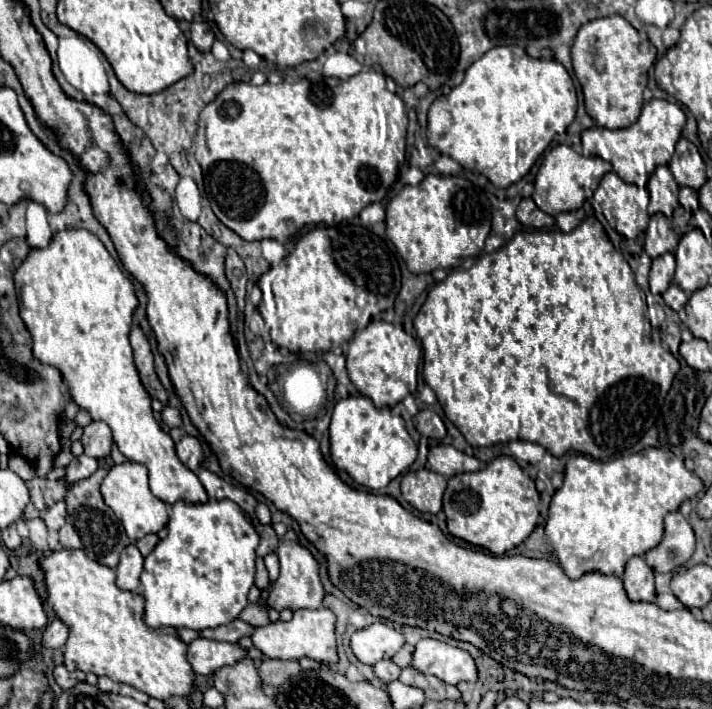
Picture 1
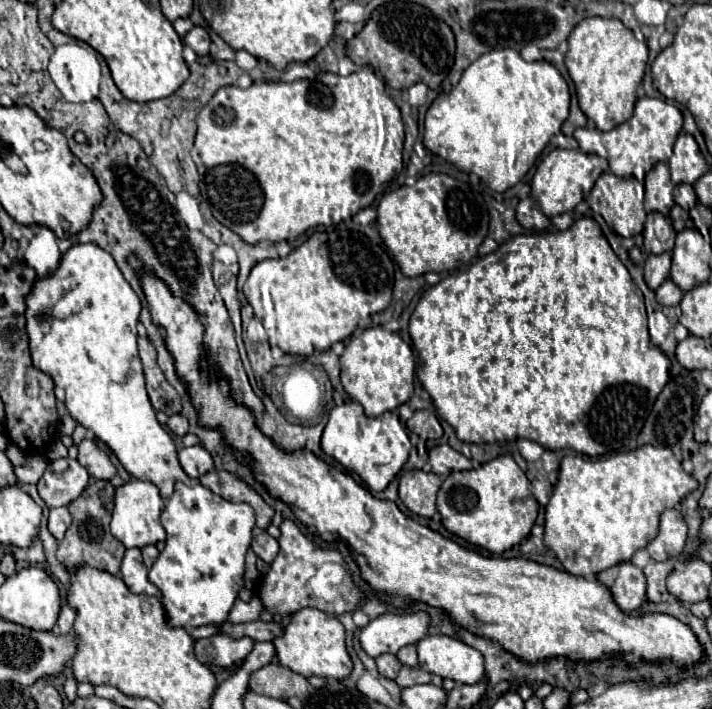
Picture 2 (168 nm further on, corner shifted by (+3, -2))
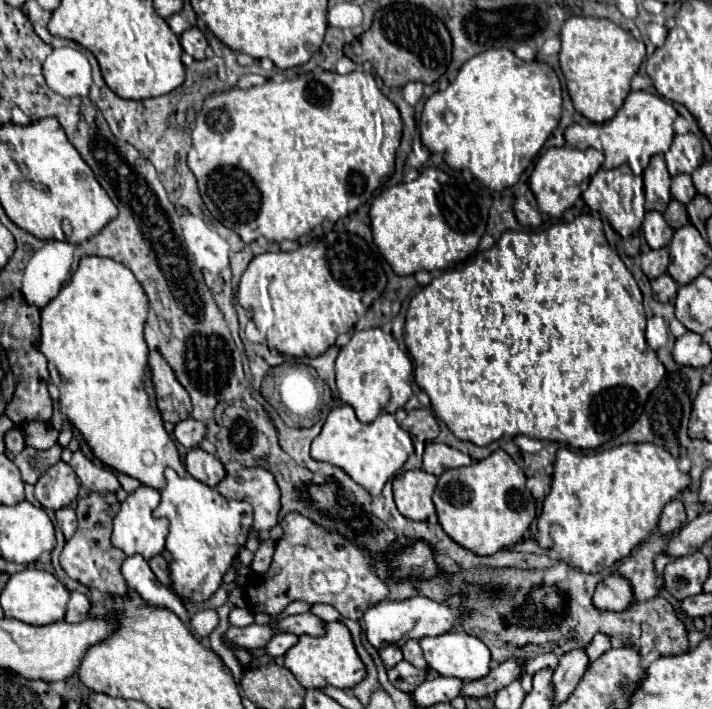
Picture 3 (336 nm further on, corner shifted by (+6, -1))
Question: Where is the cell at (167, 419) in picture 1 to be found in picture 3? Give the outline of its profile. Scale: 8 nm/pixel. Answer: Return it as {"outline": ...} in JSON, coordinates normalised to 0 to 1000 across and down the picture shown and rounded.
{"outline":[[[263,590],[263,592],[254,592],[251,598],[246,598],[243,612],[246,612],[249,623],[257,626],[260,632],[274,632],[288,615],[288,601],[271,590]]]}

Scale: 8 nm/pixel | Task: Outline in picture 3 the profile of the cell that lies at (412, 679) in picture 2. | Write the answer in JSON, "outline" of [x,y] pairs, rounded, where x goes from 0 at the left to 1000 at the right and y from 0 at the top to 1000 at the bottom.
{"outline":[[[569,931],[552,939],[544,951],[546,951],[546,962],[566,976],[580,976],[580,970],[586,970],[591,962],[600,959],[600,945],[588,945]]]}

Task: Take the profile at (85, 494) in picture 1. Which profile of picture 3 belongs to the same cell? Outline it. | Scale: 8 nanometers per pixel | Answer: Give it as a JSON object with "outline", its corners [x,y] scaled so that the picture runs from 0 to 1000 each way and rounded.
{"outline":[[[128,694],[122,700],[114,700],[105,714],[111,733],[108,748],[103,759],[91,764],[91,773],[83,784],[83,795],[97,815],[114,821],[117,827],[131,827],[145,838],[173,838],[178,832],[178,824],[170,812],[170,793],[176,790],[176,781],[167,773],[162,773],[153,762],[156,736],[159,728],[164,725],[164,717],[167,717],[167,705],[156,694],[150,697]]]}

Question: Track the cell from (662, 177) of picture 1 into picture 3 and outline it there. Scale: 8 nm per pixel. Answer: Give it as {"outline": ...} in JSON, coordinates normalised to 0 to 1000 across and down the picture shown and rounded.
{"outline":[[[917,220],[912,234],[903,240],[903,268],[906,268],[906,296],[934,299],[942,274],[942,248],[937,243],[931,220]]]}

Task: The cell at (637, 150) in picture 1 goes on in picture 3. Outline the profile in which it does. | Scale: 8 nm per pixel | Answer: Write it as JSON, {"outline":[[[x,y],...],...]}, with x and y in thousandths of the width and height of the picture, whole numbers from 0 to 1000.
{"outline":[[[883,130],[878,138],[878,147],[867,158],[867,164],[855,172],[836,175],[827,172],[824,176],[806,173],[794,183],[794,197],[796,206],[822,212],[822,209],[836,209],[847,214],[850,220],[848,236],[858,240],[879,230],[886,237],[889,245],[897,248],[909,237],[914,220],[920,217],[934,217],[945,200],[945,169],[951,166],[951,155],[931,141],[923,133],[912,130]]]}

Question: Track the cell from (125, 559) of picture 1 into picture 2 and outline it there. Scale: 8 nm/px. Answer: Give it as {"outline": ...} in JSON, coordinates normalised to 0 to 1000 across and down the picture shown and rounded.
{"outline":[[[180,774],[171,788],[171,819],[185,836],[205,836],[225,842],[225,831],[208,819],[208,803],[199,794],[197,774]]]}

